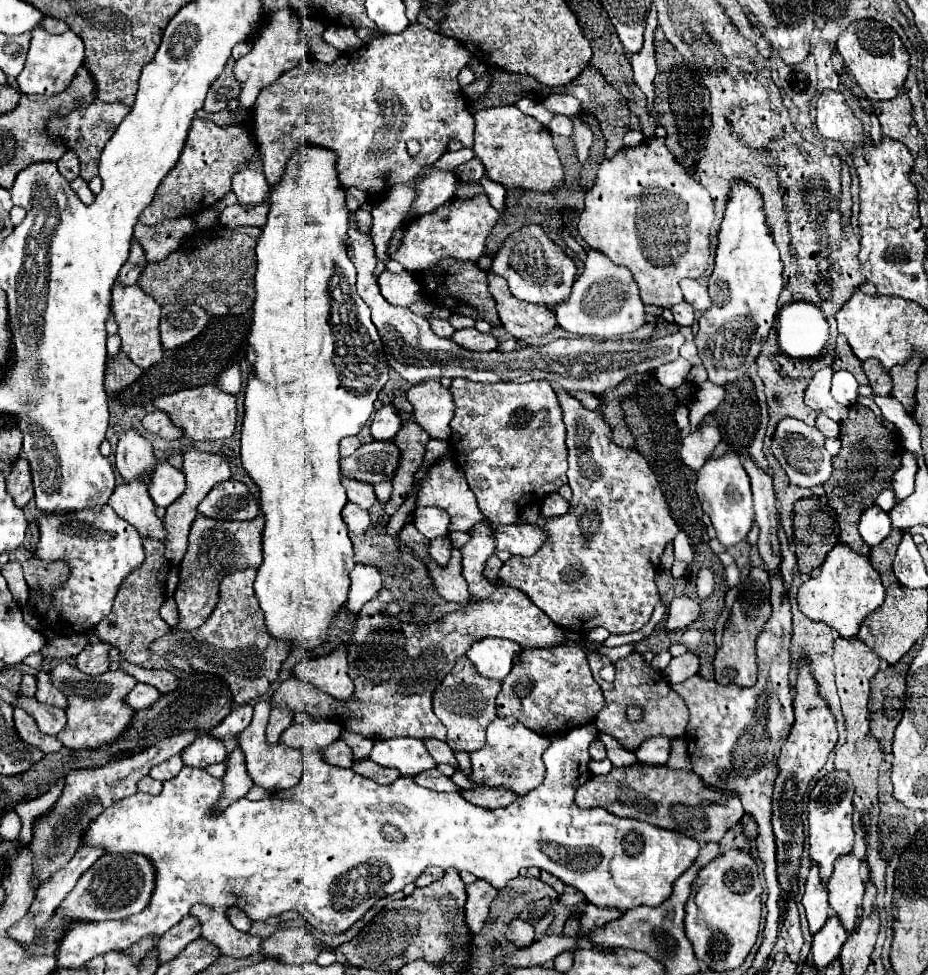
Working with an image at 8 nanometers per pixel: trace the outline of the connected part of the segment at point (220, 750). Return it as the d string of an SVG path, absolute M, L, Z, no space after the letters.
M203 734L203 736L197 736L195 742L181 752L181 756L187 766L207 768L209 764L223 762L227 758L227 750L219 738L211 734Z

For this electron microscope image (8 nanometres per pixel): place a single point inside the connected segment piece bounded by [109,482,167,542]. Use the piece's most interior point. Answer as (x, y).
(131, 501)

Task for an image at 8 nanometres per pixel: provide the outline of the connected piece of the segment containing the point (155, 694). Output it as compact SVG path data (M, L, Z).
M137 684L129 694L127 694L127 706L133 710L145 710L159 700L159 690L151 688L149 684Z

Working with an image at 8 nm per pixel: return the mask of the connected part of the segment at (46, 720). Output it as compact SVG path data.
M17 696L13 700L13 706L21 706L25 708L35 720L37 720L37 726L41 732L49 734L49 736L57 736L65 724L67 724L67 718L65 718L65 712L61 708L55 708L55 706L47 706L47 704L39 704L35 698L27 698L27 696Z

